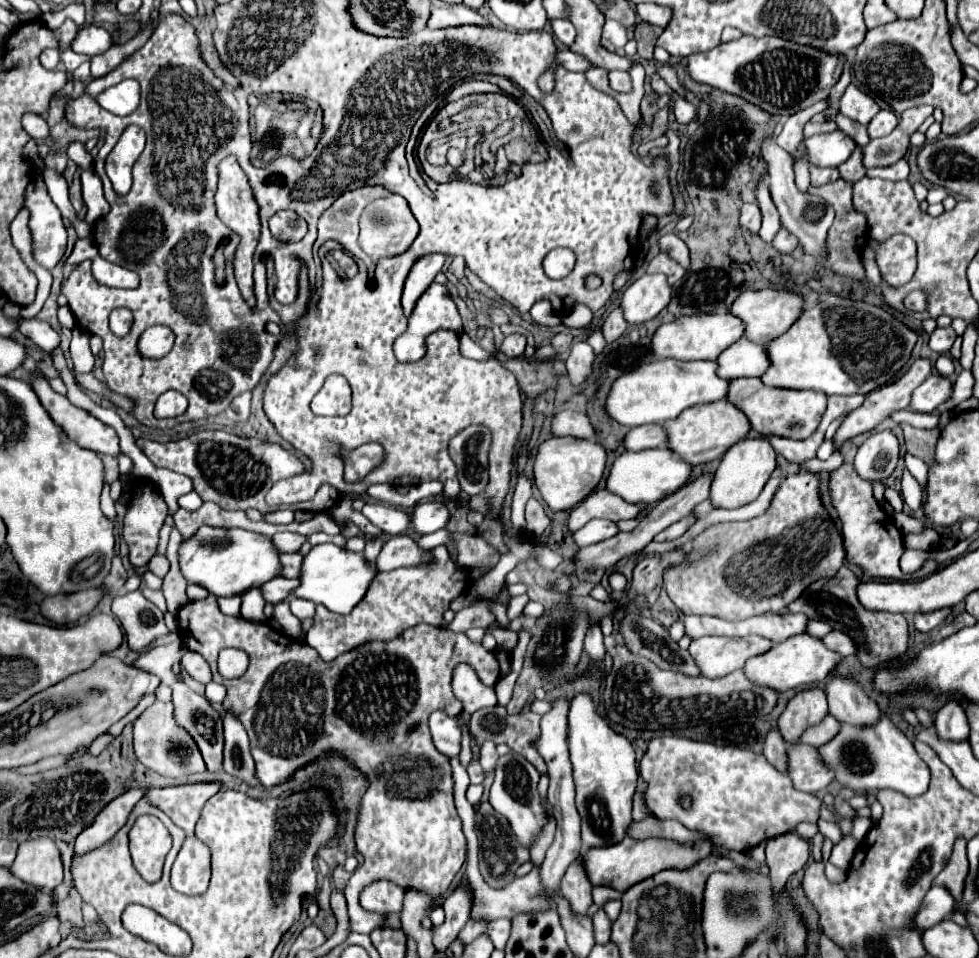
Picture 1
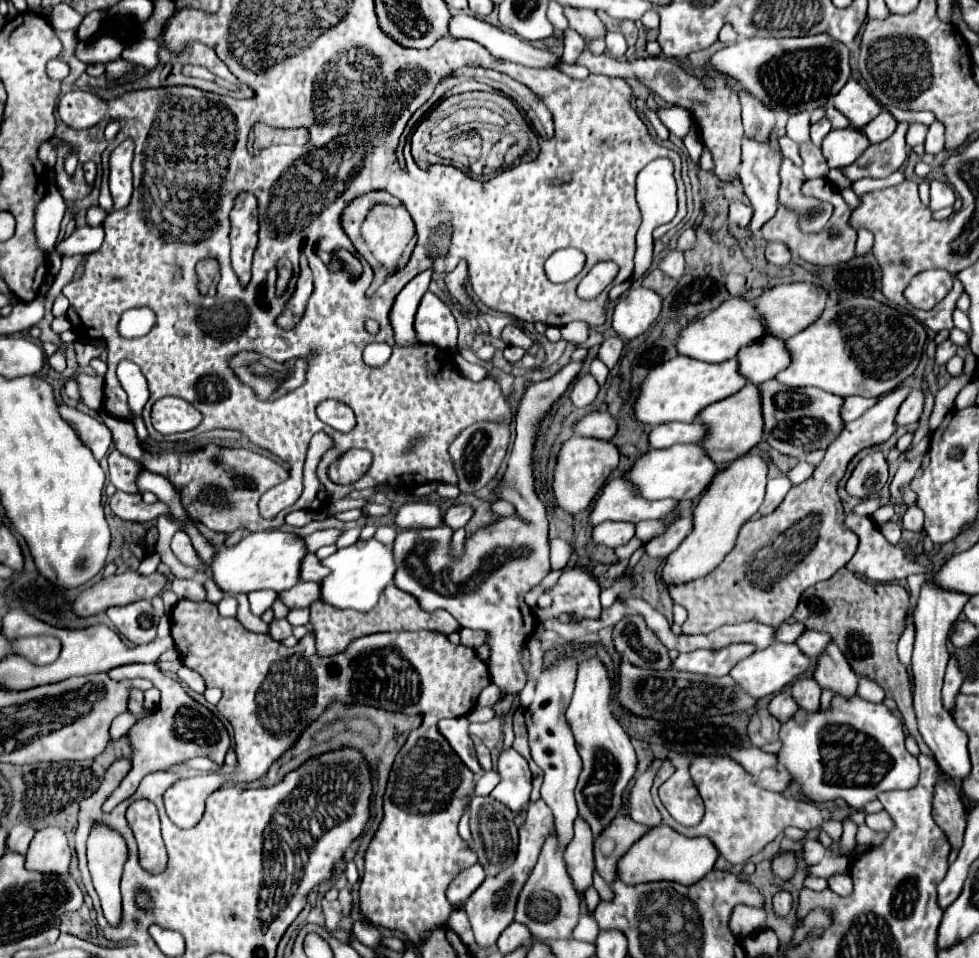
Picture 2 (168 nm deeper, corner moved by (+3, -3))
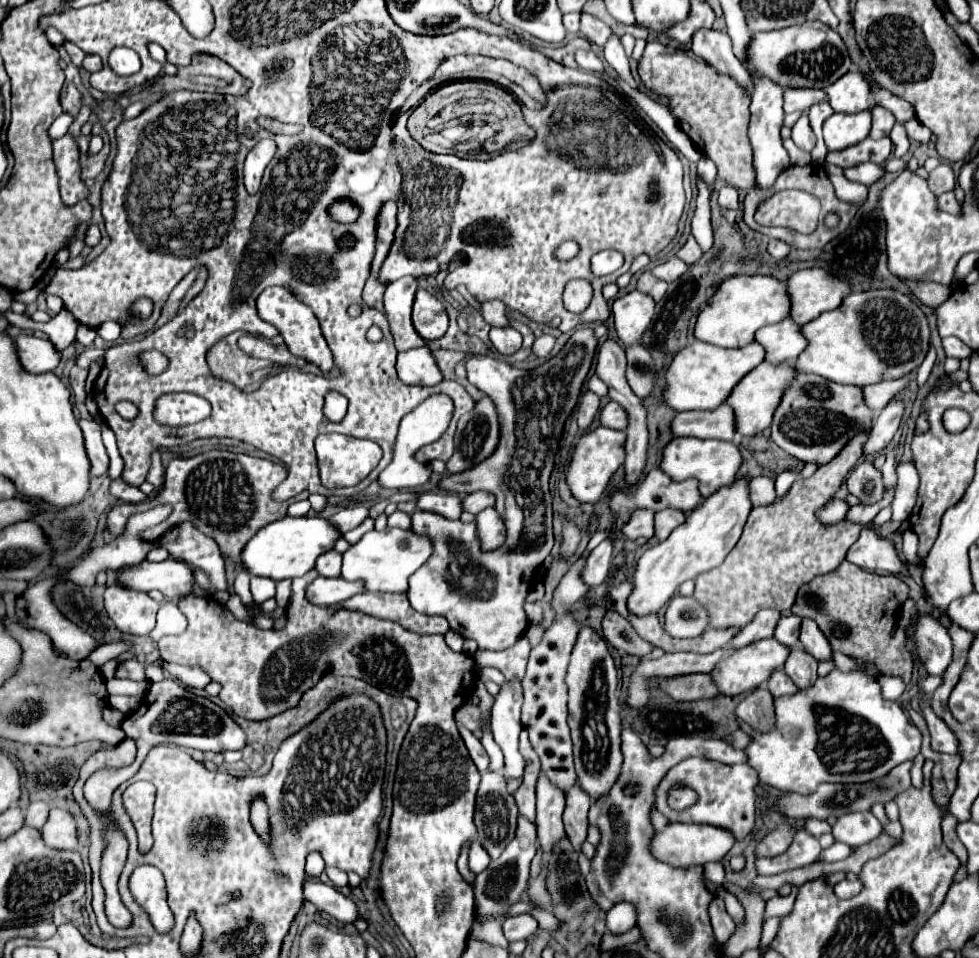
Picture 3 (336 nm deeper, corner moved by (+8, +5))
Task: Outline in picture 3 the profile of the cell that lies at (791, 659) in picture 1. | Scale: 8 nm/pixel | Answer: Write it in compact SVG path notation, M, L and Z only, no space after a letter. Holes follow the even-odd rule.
M765 638L765 640L753 642L753 644L745 646L745 648L739 648L739 650L735 650L731 656L723 658L723 660L715 666L715 670L713 670L711 674L713 674L713 678L715 678L715 684L719 684L721 694L735 696L735 694L741 694L741 692L755 690L755 688L759 688L763 682L767 682L775 670L781 670L781 668L785 666L787 656L789 656L789 648L787 648L787 646L783 646L783 644L777 642L775 638Z

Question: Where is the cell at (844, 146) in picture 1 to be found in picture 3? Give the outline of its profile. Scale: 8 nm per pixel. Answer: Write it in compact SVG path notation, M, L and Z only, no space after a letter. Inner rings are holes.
M871 112L859 114L833 114L823 124L823 138L829 152L859 144L869 136Z

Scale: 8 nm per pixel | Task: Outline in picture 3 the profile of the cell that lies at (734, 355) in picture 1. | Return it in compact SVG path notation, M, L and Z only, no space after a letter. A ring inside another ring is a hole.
M785 318L779 324L763 326L755 334L755 342L759 342L763 346L765 362L769 362L769 364L793 362L807 346L807 340L803 340L799 326L795 326L795 322L791 318Z

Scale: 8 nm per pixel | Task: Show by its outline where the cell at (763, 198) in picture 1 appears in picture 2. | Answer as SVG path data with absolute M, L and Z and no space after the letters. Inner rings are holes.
M772 136L766 142L758 142L752 138L744 138L742 142L742 166L740 166L740 182L744 186L744 194L748 196L754 214L750 220L750 230L754 234L760 232L760 228L764 226L766 220L770 220L778 208L778 188L780 188L780 162L782 162L782 154L780 154L780 146L776 136Z

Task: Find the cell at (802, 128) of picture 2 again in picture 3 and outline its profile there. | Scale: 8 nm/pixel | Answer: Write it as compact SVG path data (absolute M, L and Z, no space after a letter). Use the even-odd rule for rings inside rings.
M785 90L785 112L795 112L795 110L807 110L813 104L825 102L827 94L823 90Z

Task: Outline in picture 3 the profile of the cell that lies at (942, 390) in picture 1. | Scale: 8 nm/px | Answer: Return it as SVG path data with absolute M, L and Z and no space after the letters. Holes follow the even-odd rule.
M893 398L883 410L881 414L877 416L877 420L873 422L873 430L871 430L871 436L865 444L865 454L875 454L879 450L883 450L891 438L895 436L897 428L899 428L899 422L901 422L901 416L905 412L905 404L899 400L899 398Z

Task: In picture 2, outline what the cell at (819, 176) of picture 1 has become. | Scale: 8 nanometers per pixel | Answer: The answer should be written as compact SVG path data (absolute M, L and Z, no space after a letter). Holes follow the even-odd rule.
M810 140L808 142L802 142L800 144L800 156L804 160L804 176L810 180L810 178L826 178L828 176L828 164L820 152L820 148L804 148L804 144L812 144Z

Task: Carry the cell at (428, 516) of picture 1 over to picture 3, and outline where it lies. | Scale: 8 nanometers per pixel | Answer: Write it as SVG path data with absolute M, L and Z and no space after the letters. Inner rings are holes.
M473 492L473 494L467 494L461 502L463 510L465 512L471 512L471 514L479 514L483 508L487 506L493 506L495 504L495 498L489 494L489 492Z

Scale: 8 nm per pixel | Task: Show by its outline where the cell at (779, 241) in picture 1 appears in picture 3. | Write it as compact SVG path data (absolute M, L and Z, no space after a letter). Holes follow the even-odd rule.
M769 240L769 254L773 256L773 258L777 258L777 260L783 260L787 254L789 254L789 244L785 244L785 242L781 242L781 240Z

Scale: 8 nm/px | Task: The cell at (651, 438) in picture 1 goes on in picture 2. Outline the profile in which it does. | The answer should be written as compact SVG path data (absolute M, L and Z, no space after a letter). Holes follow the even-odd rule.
M700 420L692 424L666 422L650 432L650 448L670 448L682 442L698 442L704 440L704 436L706 436L706 426Z

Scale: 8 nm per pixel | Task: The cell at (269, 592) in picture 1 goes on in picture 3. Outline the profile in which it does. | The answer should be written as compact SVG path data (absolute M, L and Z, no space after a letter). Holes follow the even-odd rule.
M315 578L307 588L305 596L317 606L333 606L355 594L363 592L363 584L351 584L343 578Z

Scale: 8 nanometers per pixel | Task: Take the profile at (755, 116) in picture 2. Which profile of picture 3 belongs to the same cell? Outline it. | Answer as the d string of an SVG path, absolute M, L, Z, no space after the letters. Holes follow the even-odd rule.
M699 30L695 32L691 44L693 54L703 58L717 74L737 80L737 84L747 96L753 94L751 76L743 62L733 54L731 38L727 34L721 34L717 30Z

